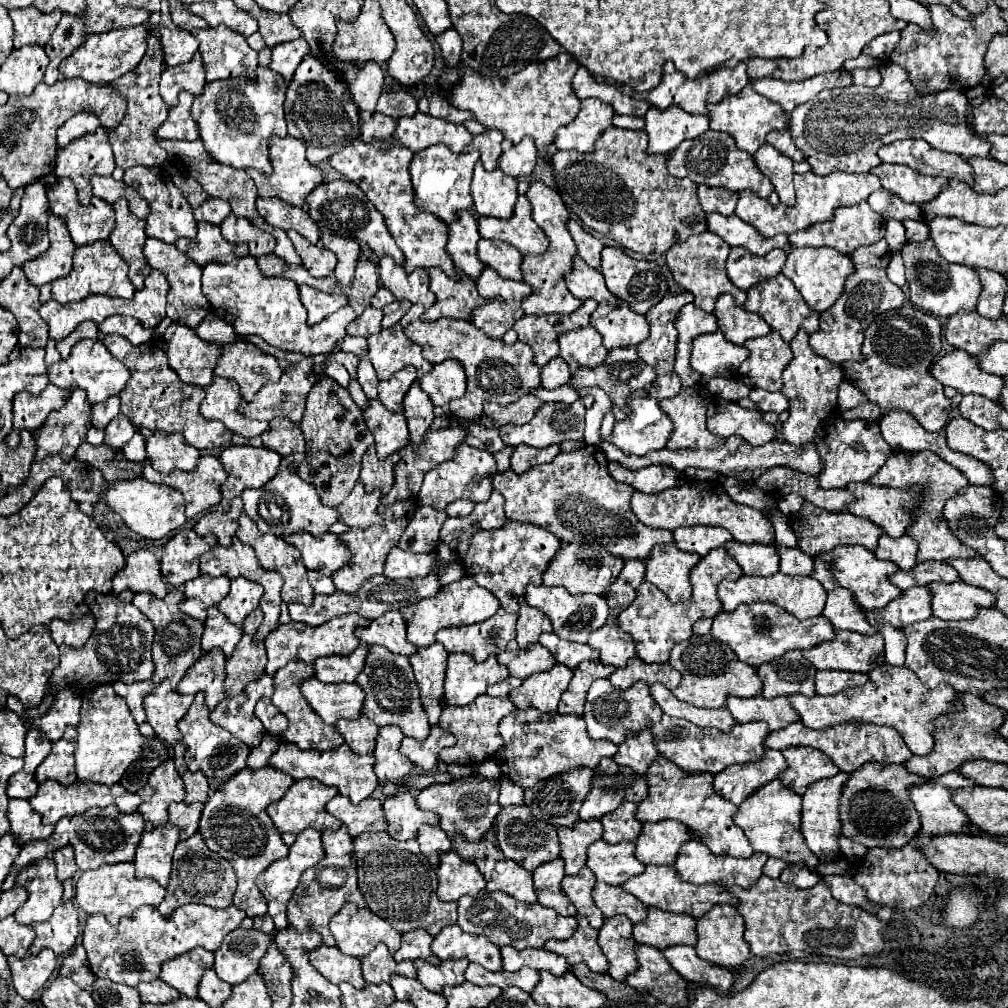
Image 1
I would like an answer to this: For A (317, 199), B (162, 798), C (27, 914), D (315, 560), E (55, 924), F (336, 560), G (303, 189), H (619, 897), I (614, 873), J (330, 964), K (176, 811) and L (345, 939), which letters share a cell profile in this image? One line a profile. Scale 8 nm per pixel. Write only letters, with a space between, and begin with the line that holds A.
A
B
C
D F
E
G
H
I
J
K
L

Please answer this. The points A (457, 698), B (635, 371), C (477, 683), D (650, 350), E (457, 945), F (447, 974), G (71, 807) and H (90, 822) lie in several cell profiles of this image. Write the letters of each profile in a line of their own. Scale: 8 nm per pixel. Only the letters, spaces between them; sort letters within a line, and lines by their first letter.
A C
B
D
E
F
G
H

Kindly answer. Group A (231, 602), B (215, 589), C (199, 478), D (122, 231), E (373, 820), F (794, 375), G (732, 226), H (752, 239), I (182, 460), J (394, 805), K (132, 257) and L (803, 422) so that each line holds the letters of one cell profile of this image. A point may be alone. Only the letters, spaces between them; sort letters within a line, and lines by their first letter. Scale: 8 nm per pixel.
A
B
C
D K
E
F L
G H
I
J

